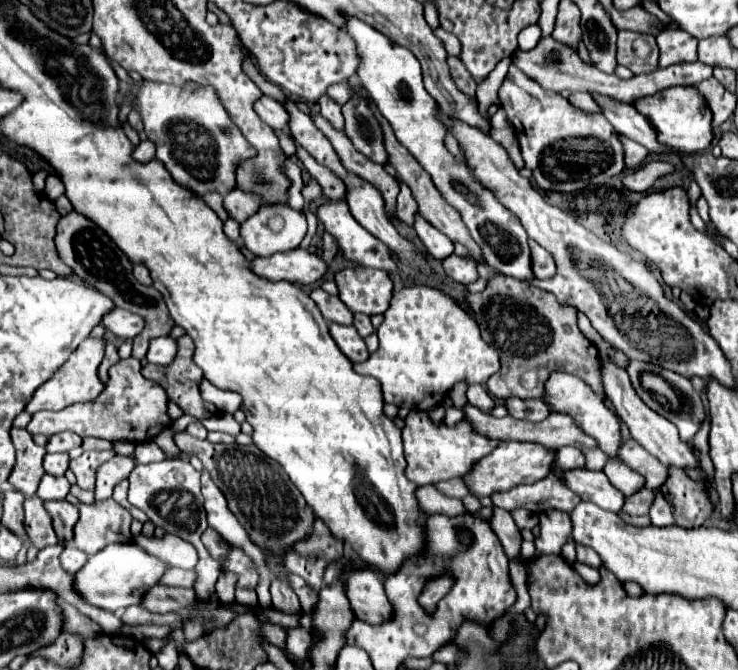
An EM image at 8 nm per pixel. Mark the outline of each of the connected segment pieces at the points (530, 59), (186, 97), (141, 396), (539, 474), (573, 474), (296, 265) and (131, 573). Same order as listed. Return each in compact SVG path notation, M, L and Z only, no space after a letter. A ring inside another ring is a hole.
M552 37L542 39L532 51L520 51L516 49L512 55L512 63L524 71L528 77L532 77L534 81L538 81L544 89L552 89L556 93L560 91L588 91L588 93L602 93L602 95L610 95L614 99L620 101L634 101L638 97L646 97L646 95L654 95L662 89L674 87L674 85L690 85L690 83L698 83L704 81L712 75L712 67L710 65L702 65L700 61L694 63L676 63L670 65L666 69L658 69L658 73L646 73L642 77L632 77L628 81L618 79L616 75L608 75L598 71L592 65L586 65L580 61L578 51L554 41Z
M144 81L140 87L120 83L120 93L136 93L134 107L142 113L144 133L156 145L156 157L168 167L178 185L202 197L206 193L226 195L234 189L234 175L240 161L254 159L254 147L230 121L214 87L194 81L182 87Z
M128 357L128 359L120 359L112 369L110 369L110 379L104 387L104 391L98 395L98 399L88 405L88 403L78 403L78 405L72 405L72 407L66 407L62 411L40 411L40 413L34 413L32 415L32 421L28 423L28 433L42 433L46 437L58 433L58 431L72 431L72 433L78 433L80 437L100 437L100 439L128 439L132 443L142 443L142 441L148 441L152 439L154 435L158 435L164 427L168 427L172 421L170 417L166 415L166 403L168 403L168 397L164 393L164 389L154 383L154 381L148 381L142 377L140 373L140 361L134 359L134 357Z
M512 441L500 443L492 453L482 457L482 461L478 461L478 465L474 465L474 469L470 469L470 473L466 473L466 477L462 477L462 481L466 483L468 491L476 499L482 499L482 497L490 497L492 493L512 489L514 485L540 481L542 477L546 477L550 473L552 461L554 461L554 451L546 449L542 445L512 443Z
M570 469L570 473L564 473L562 481L566 481L566 487L574 489L574 493L578 493L582 501L590 501L614 513L622 509L624 495L616 487L612 487L612 483L602 471Z
M298 247L286 253L274 253L272 257L256 257L250 261L250 269L270 281L286 279L290 283L310 285L322 279L328 263L320 255Z
M114 543L88 557L88 563L74 575L74 591L84 603L116 613L130 605L138 605L144 591L158 585L164 571L166 565L160 559L148 555L142 547L134 543Z

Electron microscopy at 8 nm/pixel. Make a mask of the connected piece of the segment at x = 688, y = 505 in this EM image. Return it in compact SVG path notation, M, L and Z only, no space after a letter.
M668 469L662 493L672 507L676 525L680 527L700 527L714 511L704 485L692 481L682 469Z

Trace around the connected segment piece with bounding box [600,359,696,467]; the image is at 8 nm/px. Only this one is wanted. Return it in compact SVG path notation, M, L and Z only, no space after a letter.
M602 359L600 365L602 371L602 387L604 387L604 395L614 403L616 413L622 417L622 421L628 425L630 435L634 441L638 441L646 451L650 451L652 455L656 455L664 465L676 465L676 467L686 467L686 465L694 465L696 459L692 455L692 449L688 443L680 441L678 437L678 429L662 415L658 415L656 411L652 411L640 397L638 393L634 393L634 387L630 385L630 377L626 373L624 367Z

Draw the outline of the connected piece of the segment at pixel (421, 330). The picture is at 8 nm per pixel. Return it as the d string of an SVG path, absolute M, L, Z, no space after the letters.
M408 287L394 293L390 309L384 313L384 321L376 331L380 339L376 353L372 353L364 363L354 365L354 371L380 381L384 403L394 403L396 407L408 407L418 411L430 411L442 405L446 393L452 389L456 381L466 379L468 383L484 385L488 377L498 371L498 353L486 341L482 341L478 331L480 329L476 321L448 295L430 287Z

